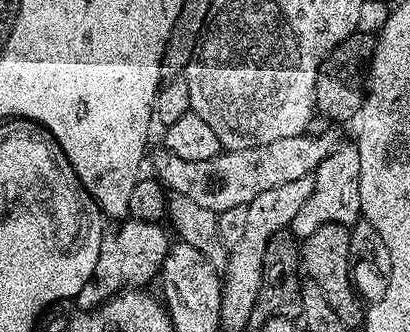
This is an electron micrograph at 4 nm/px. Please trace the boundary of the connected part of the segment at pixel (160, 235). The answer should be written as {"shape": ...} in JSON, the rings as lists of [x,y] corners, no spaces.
{"shape":[[[128,218],[117,228],[120,228],[117,232],[109,231],[105,235],[98,254],[94,288],[96,284],[100,298],[116,296],[125,290],[136,290],[141,286],[148,286],[152,279],[155,281],[170,247],[169,233],[163,223],[151,224]]]}

